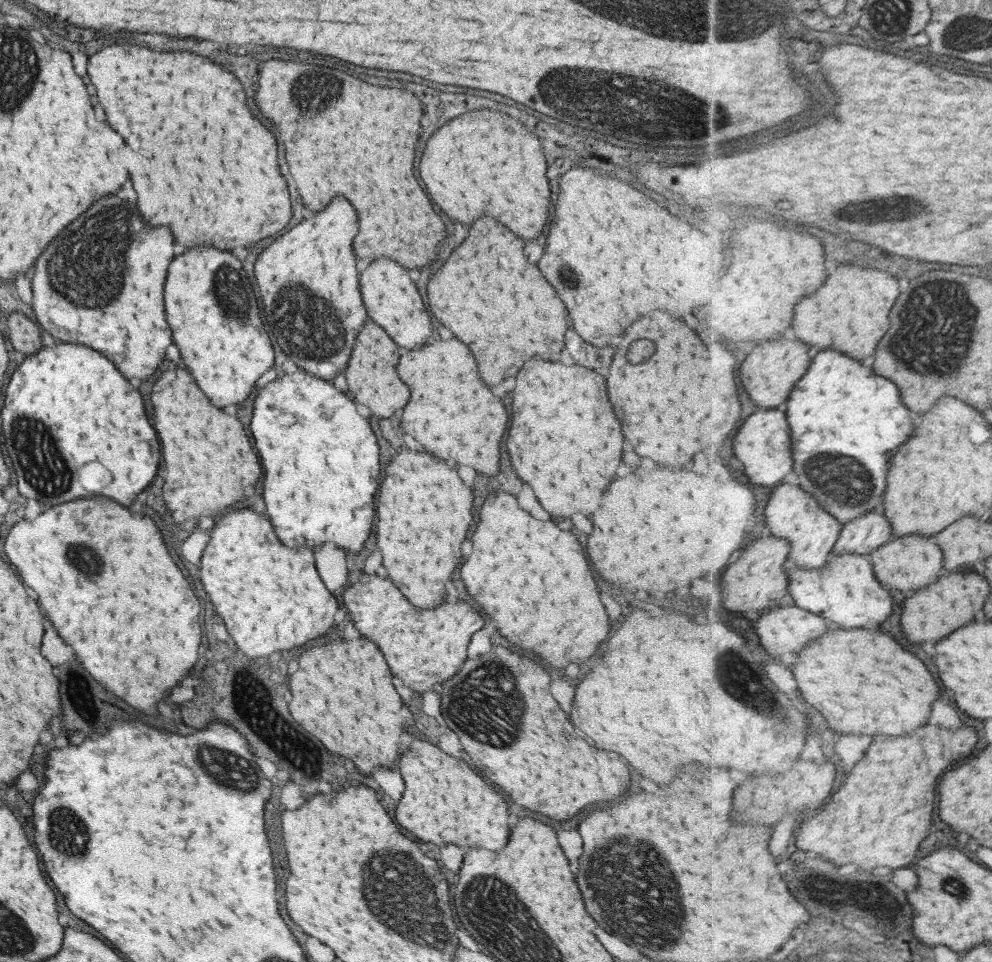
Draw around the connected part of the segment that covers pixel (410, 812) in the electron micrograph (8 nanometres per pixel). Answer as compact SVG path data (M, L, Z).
M416 738L408 758L400 760L400 772L406 782L406 792L396 808L396 820L410 834L436 846L462 844L464 838L468 848L502 850L506 846L510 836L506 800L466 762L446 756L430 741Z

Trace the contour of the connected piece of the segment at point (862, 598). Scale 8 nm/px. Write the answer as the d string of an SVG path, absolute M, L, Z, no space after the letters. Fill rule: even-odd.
M835 554L829 559L826 568L818 570L788 567L791 577L791 602L825 616L841 628L872 628L884 624L894 612L894 598L890 590L882 586L876 574L875 564L869 556L852 554Z

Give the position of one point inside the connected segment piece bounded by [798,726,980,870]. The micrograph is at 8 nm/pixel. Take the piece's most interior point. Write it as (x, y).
(891, 818)

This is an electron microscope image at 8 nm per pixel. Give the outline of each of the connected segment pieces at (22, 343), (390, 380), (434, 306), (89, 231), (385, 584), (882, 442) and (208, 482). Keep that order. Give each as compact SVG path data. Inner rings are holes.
M13 312L8 318L8 340L12 344L14 350L22 352L22 354L34 354L38 352L42 346L40 339L40 327L36 325L23 312Z
M370 322L362 328L362 332L356 338L356 346L346 370L347 388L349 395L358 404L368 406L374 416L390 418L398 408L404 408L410 398L408 386L396 374L398 358L398 346L388 338L388 333L378 324Z
M492 218L478 220L472 226L472 232L478 234L478 238L474 242L474 250L478 254L474 250L470 250L470 238L452 252L448 262L440 268L440 272L436 272L436 276L432 276L432 280L428 284L428 306L430 306L432 314L436 316L436 320L440 324L444 324L446 328L450 328L452 334L474 352L482 380L488 386L496 386L498 382L504 382L508 376L516 376L518 370L524 366L524 362L534 356L540 356L542 360L552 360L552 362L558 360L560 350L564 348L564 336L566 336L566 328L568 328L568 324L566 324L568 312L566 312L564 304L560 302L560 298L556 296L554 288L540 274L540 270L524 258L524 242L516 234L508 232L502 224L494 222ZM478 282L482 282L484 288L500 286L500 290L482 290L482 288L478 288Z
M118 196L102 198L84 216L64 228L40 254L32 280L34 316L39 326L57 341L90 346L102 356L108 356L108 360L112 360L112 364L116 364L126 378L146 380L156 374L160 362L164 360L166 348L172 342L162 300L172 258L174 236L168 228L148 228L140 220L136 204L132 202Z
M363 571L362 574L357 572L354 577L358 578L358 582L354 581L354 586L343 592L342 600L352 614L358 632L376 642L392 674L402 678L404 686L416 690L418 682L416 691L432 691L436 684L450 680L460 670L466 660L470 636L484 624L480 614L476 614L466 602L442 602L434 610L420 610L412 606L390 580L366 576ZM350 598L362 608L350 608Z
M822 352L818 358L814 356L812 372L796 386L792 400L784 408L788 408L789 420L792 420L796 481L812 492L828 512L847 524L884 504L890 460L896 456L898 448L914 436L916 424L894 382L878 376L872 368L866 368L864 361L842 352Z
M178 368L172 374L160 374L154 392L154 428L162 444L166 468L164 502L176 524L198 520L200 516L218 516L224 510L246 500L244 488L254 488L262 478L262 466L242 422L222 410L216 410L194 378Z

